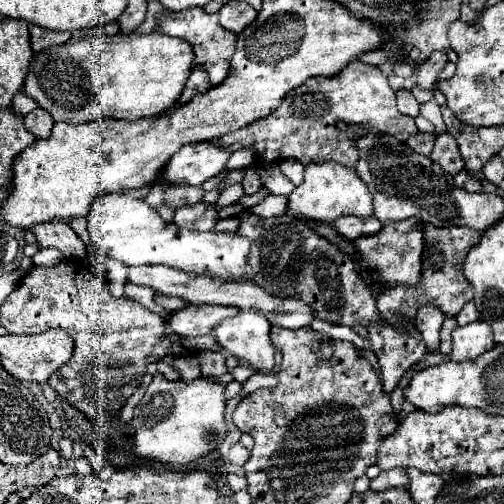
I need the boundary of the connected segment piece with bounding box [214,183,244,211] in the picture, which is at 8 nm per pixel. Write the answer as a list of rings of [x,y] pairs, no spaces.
[[[236,183],[227,186],[215,202],[214,208],[220,211],[221,209],[234,205],[239,202],[244,195],[242,184]]]

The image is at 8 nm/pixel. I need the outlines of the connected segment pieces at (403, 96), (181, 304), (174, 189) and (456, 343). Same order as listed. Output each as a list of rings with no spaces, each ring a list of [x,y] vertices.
[[[398,90],[396,92],[396,106],[398,106],[398,110],[402,112],[402,114],[408,114],[408,116],[418,116],[418,102],[416,102],[416,98],[412,96],[412,92],[410,90]]]
[[[156,295],[154,300],[157,304],[161,305],[168,312],[181,310],[182,308],[185,308],[187,306],[187,303],[178,297]]]
[[[170,184],[166,190],[164,200],[168,200],[168,206],[174,210],[180,208],[180,204],[196,204],[204,198],[204,188],[202,186],[190,186],[190,184]]]
[[[476,320],[466,326],[458,326],[452,332],[452,354],[450,358],[456,362],[476,358],[488,350],[494,348],[494,338],[492,338],[492,328],[490,324]]]

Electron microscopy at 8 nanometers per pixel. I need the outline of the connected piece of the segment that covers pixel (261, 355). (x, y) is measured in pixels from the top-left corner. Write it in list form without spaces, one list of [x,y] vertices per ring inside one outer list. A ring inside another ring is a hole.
[[[258,308],[240,310],[236,316],[224,318],[214,328],[214,334],[222,348],[250,362],[258,372],[270,372],[274,368],[270,322]]]

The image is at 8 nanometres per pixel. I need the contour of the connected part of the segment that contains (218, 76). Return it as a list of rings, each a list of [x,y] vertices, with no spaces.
[[[190,8],[184,12],[164,12],[164,16],[160,18],[162,24],[162,32],[170,34],[170,36],[178,36],[182,40],[186,40],[188,44],[192,44],[194,48],[194,64],[204,64],[204,68],[210,74],[212,86],[220,84],[226,74],[228,74],[228,66],[230,66],[230,58],[236,46],[236,34],[222,28],[218,22],[218,14],[206,14],[202,8]]]

